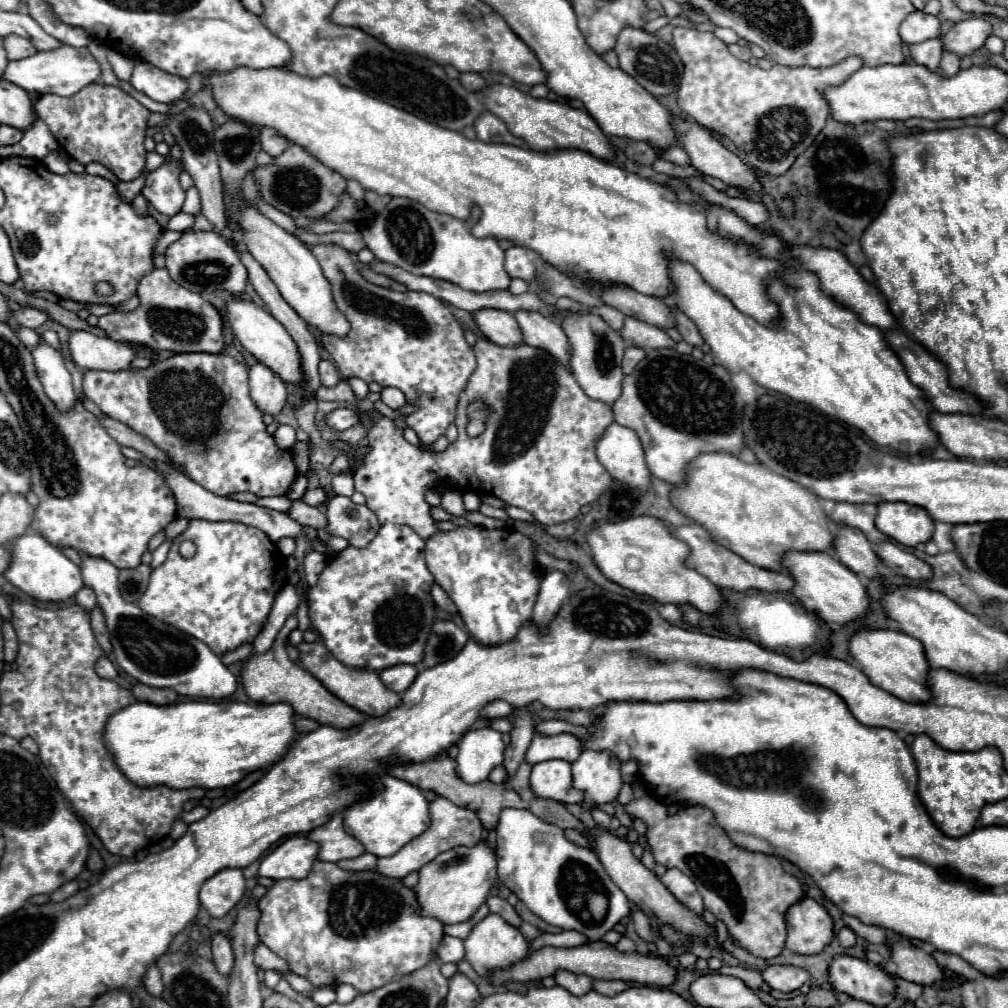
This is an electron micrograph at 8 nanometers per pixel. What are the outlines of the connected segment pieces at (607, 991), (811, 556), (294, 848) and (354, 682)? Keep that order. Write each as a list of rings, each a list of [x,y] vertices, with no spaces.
[[[616,979],[616,981],[594,981],[594,989],[598,993],[602,993],[602,995],[612,997],[612,995],[618,995],[618,993],[626,991],[628,989],[628,983],[626,981],[620,981],[620,979]]]
[[[788,551],[782,557],[782,567],[794,579],[792,595],[806,607],[806,611],[816,613],[820,619],[844,625],[848,621],[862,617],[868,611],[868,593],[866,593],[864,585],[832,553],[826,553],[826,551]]]
[[[292,835],[274,847],[260,863],[260,877],[304,879],[318,855],[318,843],[306,835]]]
[[[314,641],[314,643],[300,643],[296,647],[300,651],[300,659],[298,665],[304,667],[310,675],[314,675],[334,697],[338,697],[340,701],[344,701],[346,705],[350,705],[352,709],[364,713],[364,715],[372,715],[372,717],[380,717],[386,711],[390,711],[392,707],[396,707],[400,703],[400,695],[390,691],[378,677],[376,671],[370,669],[354,669],[354,667],[346,667],[344,663],[340,663],[338,659],[334,659],[330,655],[330,651],[324,647],[322,641]]]

